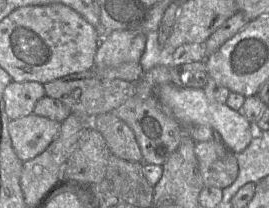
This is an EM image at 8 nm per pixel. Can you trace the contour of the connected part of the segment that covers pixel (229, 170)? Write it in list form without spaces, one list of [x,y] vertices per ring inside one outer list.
[[[196,142],[194,152],[205,186],[224,189],[236,180],[239,171],[236,156],[223,142]]]

